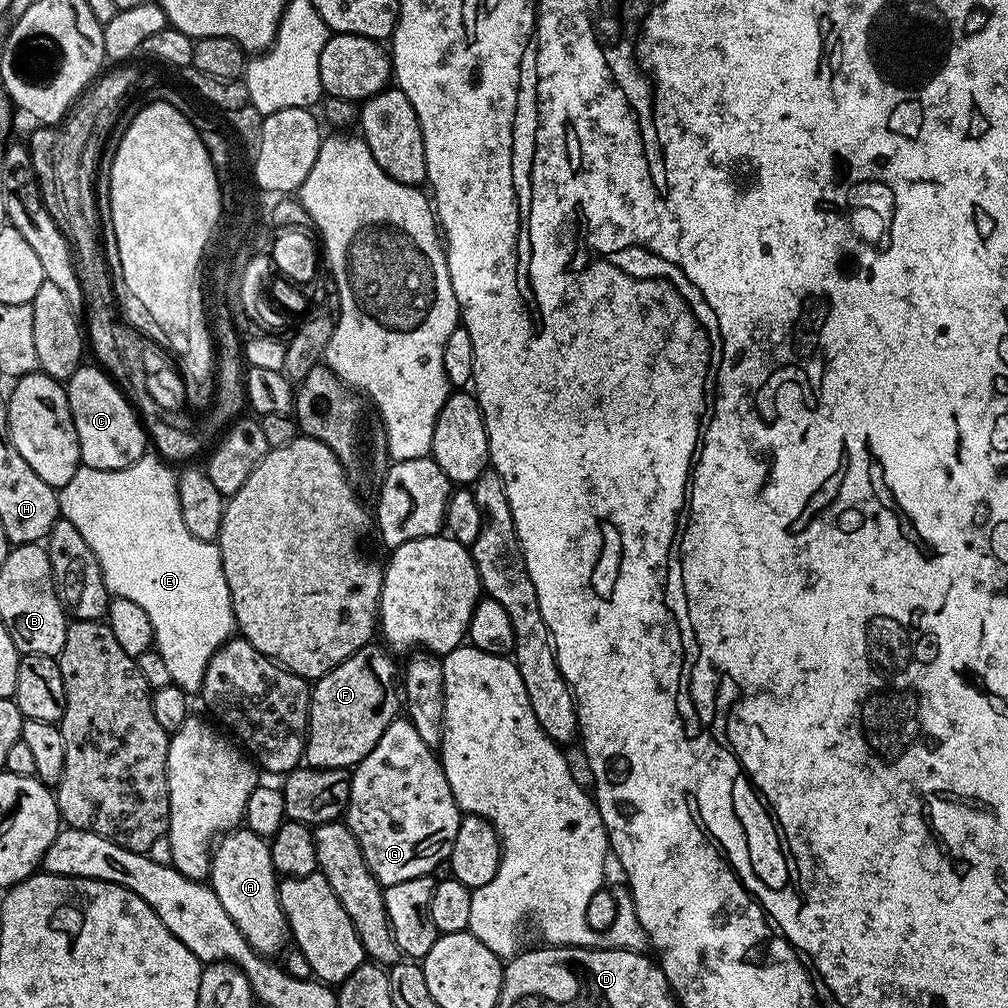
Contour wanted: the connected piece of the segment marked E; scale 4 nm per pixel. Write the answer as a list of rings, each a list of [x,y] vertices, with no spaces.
[[[146,454],[142,458],[138,458],[138,462],[134,462],[130,466],[110,470],[109,472],[82,466],[74,474],[74,478],[70,478],[70,482],[66,482],[66,486],[59,489],[60,515],[76,527],[78,534],[82,534],[82,538],[86,538],[86,546],[90,546],[90,550],[94,550],[94,554],[98,558],[98,566],[102,570],[104,584],[108,587],[109,593],[113,597],[130,598],[130,602],[138,602],[138,606],[142,606],[142,610],[146,610],[146,615],[150,617],[150,626],[154,626],[155,651],[162,654],[162,662],[166,662],[166,670],[170,670],[172,683],[178,685],[184,692],[196,694],[200,691],[206,674],[206,666],[210,662],[212,655],[224,643],[233,639],[234,629],[236,628],[236,615],[232,609],[230,586],[226,586],[226,574],[222,570],[219,547],[213,541],[194,538],[194,534],[190,534],[190,530],[186,530],[186,522],[182,522],[182,510],[178,506],[178,494],[176,493],[177,473],[175,471],[171,472],[167,467],[171,468],[156,454]]]

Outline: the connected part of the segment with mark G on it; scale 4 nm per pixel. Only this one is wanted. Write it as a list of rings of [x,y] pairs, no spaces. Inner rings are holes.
[[[407,718],[392,720],[374,750],[351,769],[350,775],[349,798],[342,816],[362,850],[366,866],[381,886],[435,873],[438,865],[449,859],[462,813],[446,782],[439,755],[433,745],[422,742]]]

